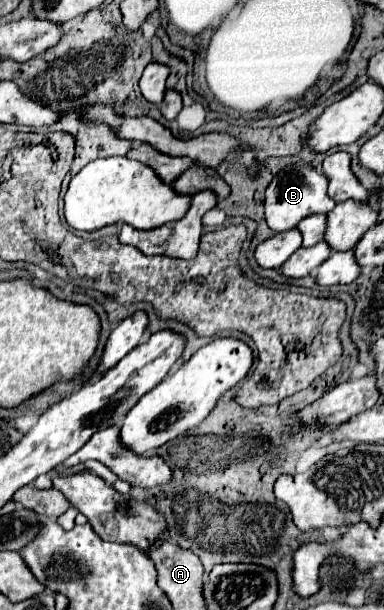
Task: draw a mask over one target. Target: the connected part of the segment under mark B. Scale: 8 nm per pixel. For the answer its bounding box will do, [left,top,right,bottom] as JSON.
[265,168,335,232]

